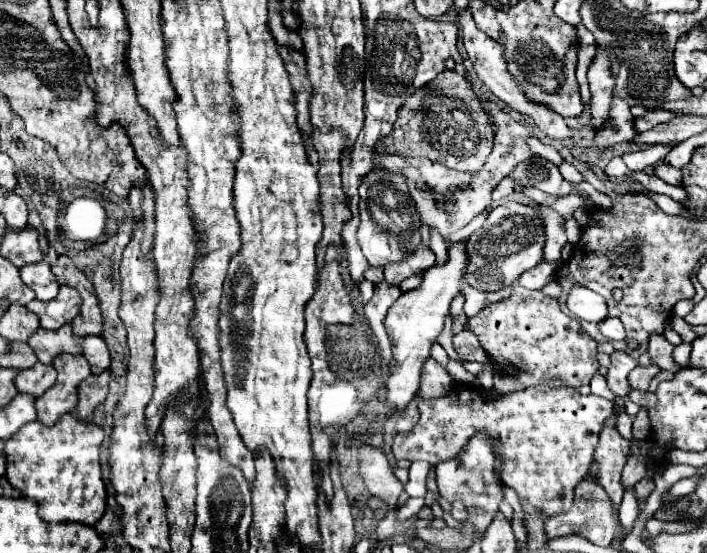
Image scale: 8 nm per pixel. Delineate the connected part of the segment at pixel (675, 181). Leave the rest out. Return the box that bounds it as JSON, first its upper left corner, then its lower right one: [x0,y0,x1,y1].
[655,164,682,185]

